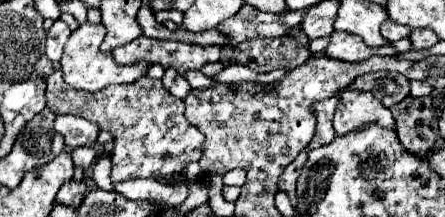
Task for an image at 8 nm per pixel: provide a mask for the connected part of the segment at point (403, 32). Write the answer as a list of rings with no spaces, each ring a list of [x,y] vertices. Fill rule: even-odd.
[[[387,20],[383,26],[381,26],[381,34],[383,38],[387,38],[389,42],[397,42],[401,38],[409,38],[411,36],[411,28],[409,26],[399,26],[391,20]]]

